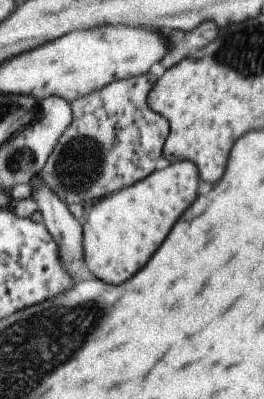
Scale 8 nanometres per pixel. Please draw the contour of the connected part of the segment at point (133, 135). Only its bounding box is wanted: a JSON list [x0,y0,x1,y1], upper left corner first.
[39,72,169,205]

